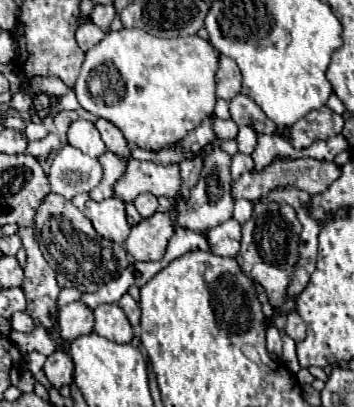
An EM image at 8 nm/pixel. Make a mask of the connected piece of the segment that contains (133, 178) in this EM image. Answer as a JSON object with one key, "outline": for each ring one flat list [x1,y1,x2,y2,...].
{"outline":[[136,158,128,160,126,174,116,182,116,198,120,200,134,200,142,192,174,200,180,198,180,190,182,176,178,164,154,164]]}

